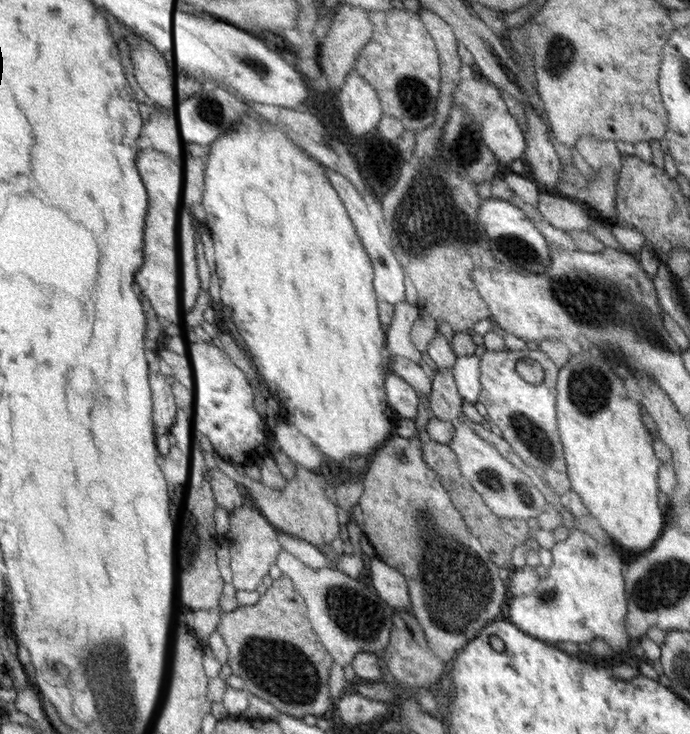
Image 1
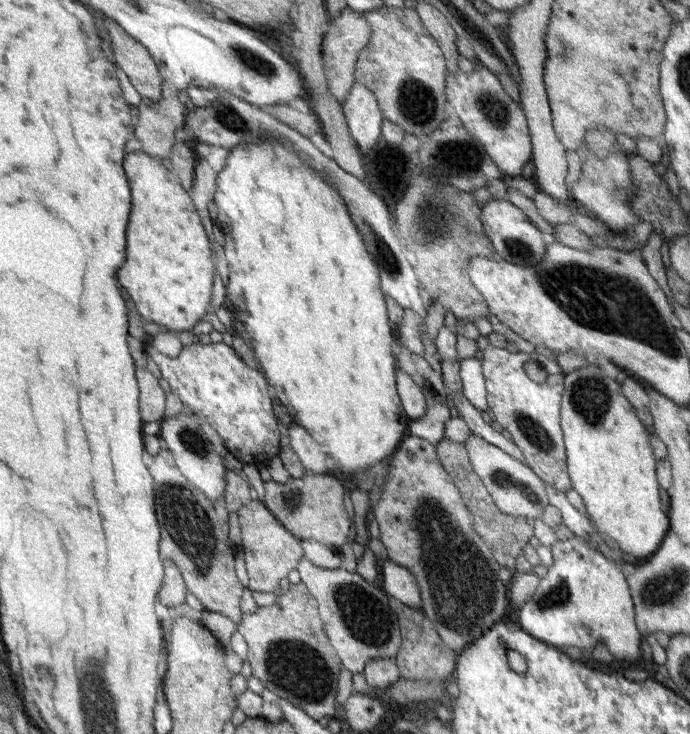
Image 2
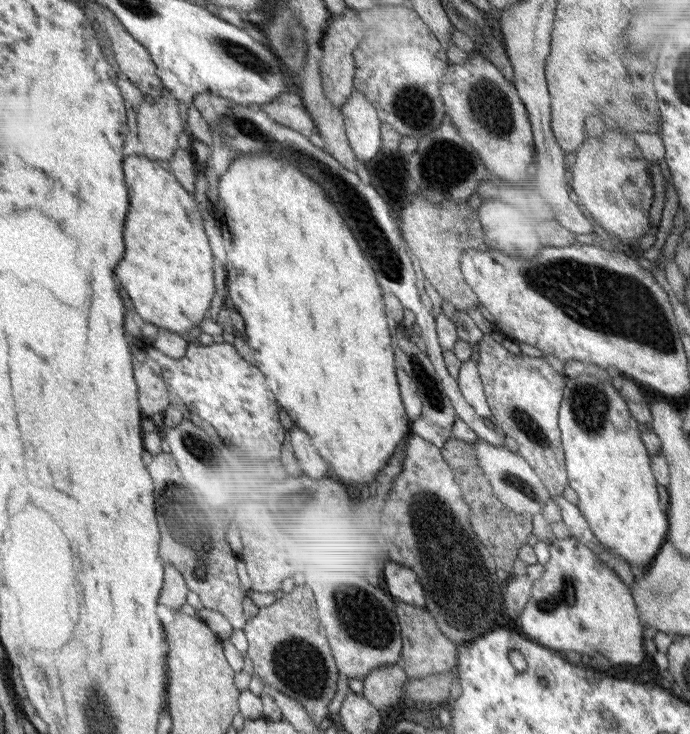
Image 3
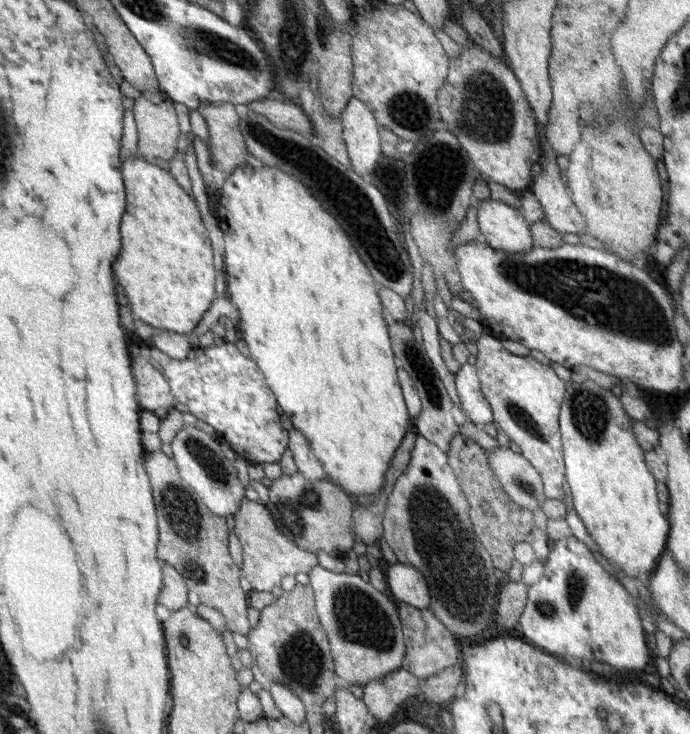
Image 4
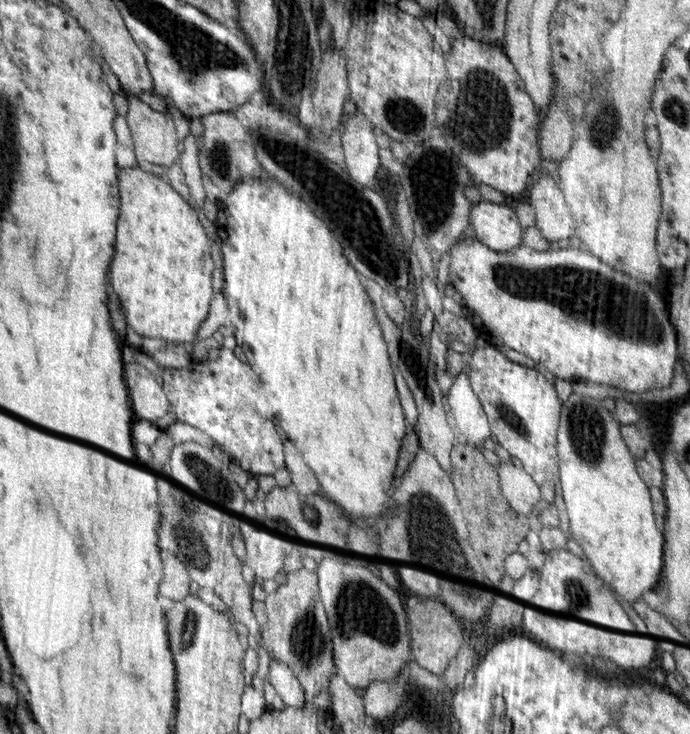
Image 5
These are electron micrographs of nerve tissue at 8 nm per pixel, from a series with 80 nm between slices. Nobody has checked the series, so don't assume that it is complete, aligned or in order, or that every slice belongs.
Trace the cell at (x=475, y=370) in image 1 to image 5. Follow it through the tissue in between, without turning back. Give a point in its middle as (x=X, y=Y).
(x=469, y=421)

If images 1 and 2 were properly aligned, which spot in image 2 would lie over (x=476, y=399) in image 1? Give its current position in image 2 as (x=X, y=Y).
(x=484, y=400)

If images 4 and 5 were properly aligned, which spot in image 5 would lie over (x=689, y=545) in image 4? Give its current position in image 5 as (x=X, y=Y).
(x=685, y=556)

